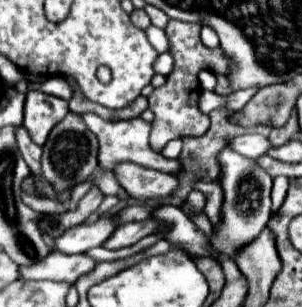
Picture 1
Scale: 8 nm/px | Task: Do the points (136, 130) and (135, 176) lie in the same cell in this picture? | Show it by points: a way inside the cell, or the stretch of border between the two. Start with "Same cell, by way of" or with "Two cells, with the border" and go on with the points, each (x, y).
Two cells, with the border (114, 172), (116, 165), (130, 162), (137, 166), (176, 176)

